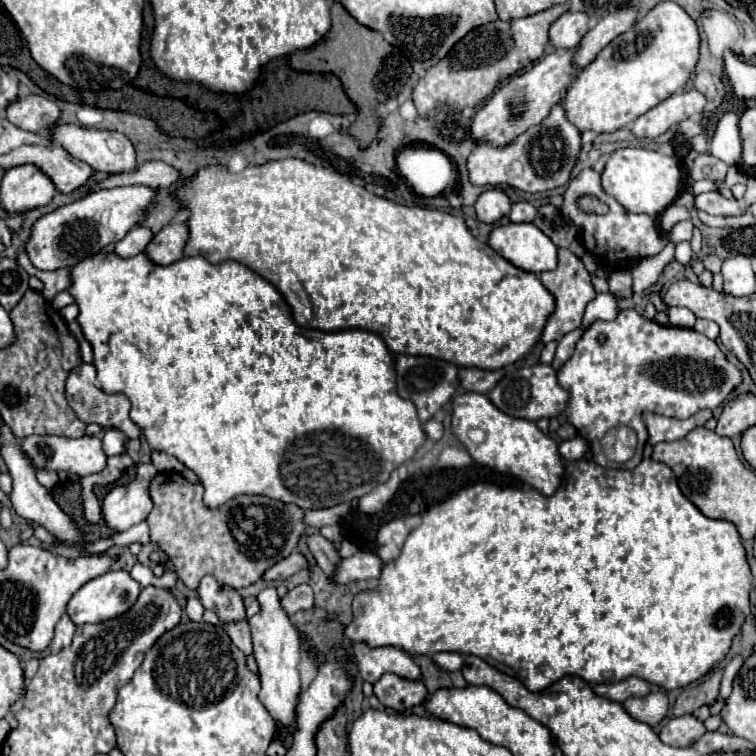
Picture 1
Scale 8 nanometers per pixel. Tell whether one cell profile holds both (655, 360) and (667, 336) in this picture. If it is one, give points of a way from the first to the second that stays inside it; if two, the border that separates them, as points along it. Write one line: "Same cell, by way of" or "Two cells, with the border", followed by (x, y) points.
Same cell, by way of (660, 354), (655, 346)

